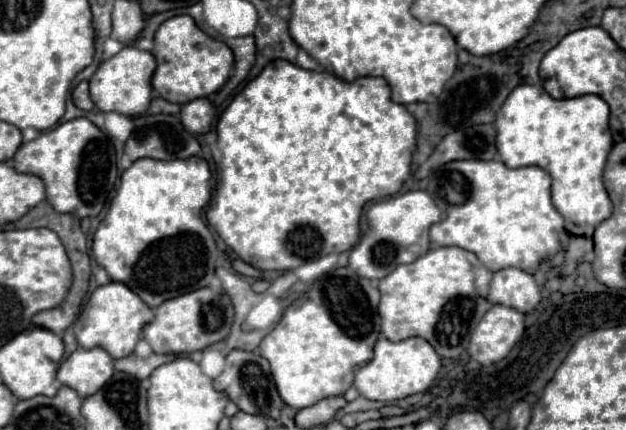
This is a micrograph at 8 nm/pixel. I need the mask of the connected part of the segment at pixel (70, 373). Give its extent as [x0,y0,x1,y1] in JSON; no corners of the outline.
[58,349,114,399]

